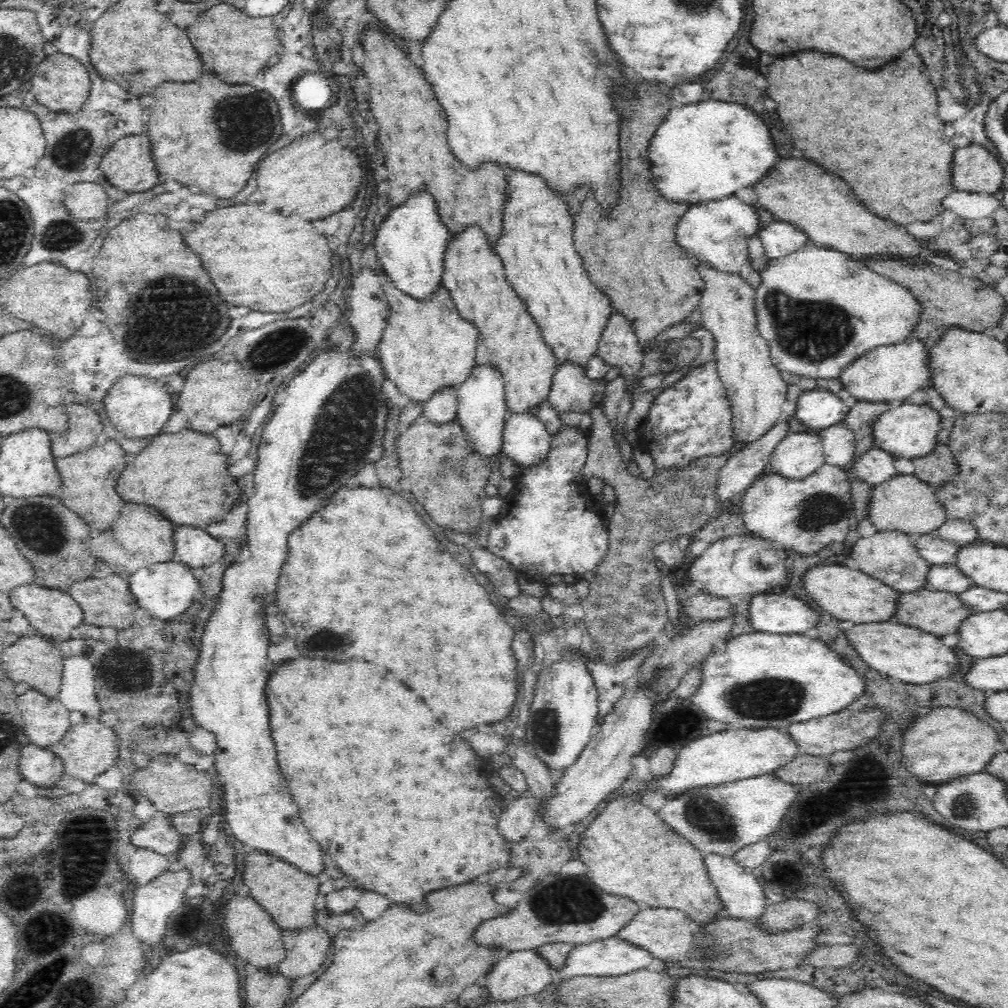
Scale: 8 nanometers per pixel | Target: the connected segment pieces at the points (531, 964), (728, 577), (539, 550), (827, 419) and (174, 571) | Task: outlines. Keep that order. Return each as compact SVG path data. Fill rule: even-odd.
M536 949L512 951L490 969L483 989L496 1001L532 996L552 985L552 970Z
M754 534L735 535L711 543L693 563L686 567L686 572L693 584L702 583L702 589L699 592L730 596L733 599L751 597L764 593L764 590L778 588L780 584L786 584L785 560L789 554L788 548L769 539ZM766 552L774 552L778 560L774 560L774 564L762 564L762 560L766 560Z
M568 425L564 432L552 436L548 462L521 470L516 482L517 493L503 498L499 514L487 529L489 534L486 540L487 549L507 560L530 582L540 582L546 586L560 584L560 582L575 585L583 578L584 573L594 571L602 561L602 556L606 554L609 533L598 514L585 508L588 506L588 500L593 496L584 482L576 479L580 476L580 470L587 460L590 433L590 429Z
M808 386L797 398L795 416L806 427L823 431L840 425L848 412L850 408L834 393Z
M164 562L152 564L150 568L142 568L130 576L129 587L138 598L138 604L160 620L170 620L181 615L193 603L193 599L200 596L200 582L193 569L184 563Z

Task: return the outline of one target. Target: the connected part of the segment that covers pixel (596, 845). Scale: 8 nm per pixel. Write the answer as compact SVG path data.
M632 793L606 801L605 809L581 835L578 854L587 866L587 878L602 892L626 896L647 907L677 909L690 916L692 921L711 923L720 918L718 914L723 907L707 873L704 853L666 824L656 810L642 805L641 800L633 802Z

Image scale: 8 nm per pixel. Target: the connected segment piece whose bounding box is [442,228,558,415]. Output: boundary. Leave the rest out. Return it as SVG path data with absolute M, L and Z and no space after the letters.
M468 228L466 232L450 237L442 286L456 303L460 317L478 329L475 365L490 365L502 375L508 413L535 415L542 401L549 400L558 366L552 349L542 339L538 323L506 279L502 264L498 255L490 252L480 228Z

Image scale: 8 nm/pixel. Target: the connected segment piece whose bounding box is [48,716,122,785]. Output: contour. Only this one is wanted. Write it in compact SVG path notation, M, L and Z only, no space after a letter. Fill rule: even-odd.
M84 716L79 723L71 725L62 740L49 745L48 749L64 761L64 775L92 785L96 776L106 772L114 764L121 763L122 758L117 745L118 740L114 728L107 727L103 722L100 722L99 718Z

